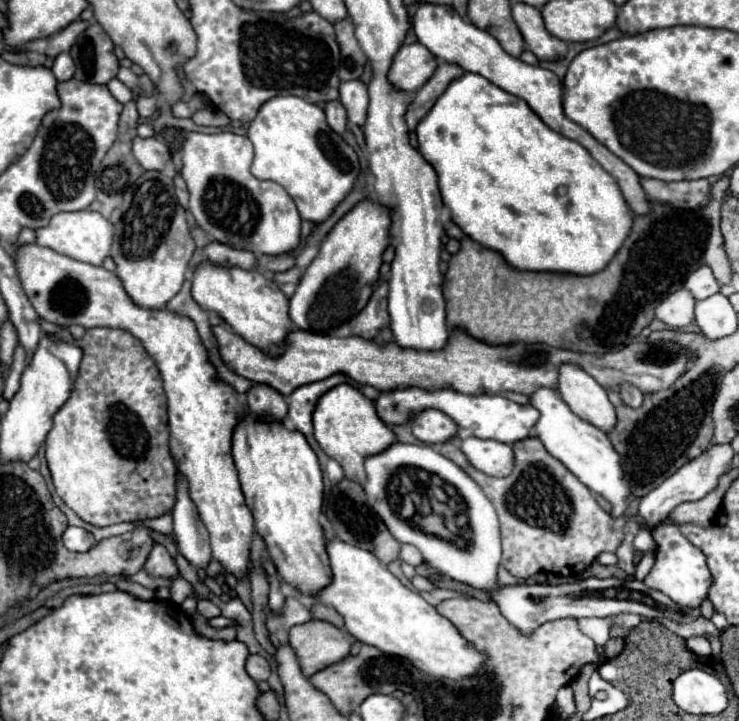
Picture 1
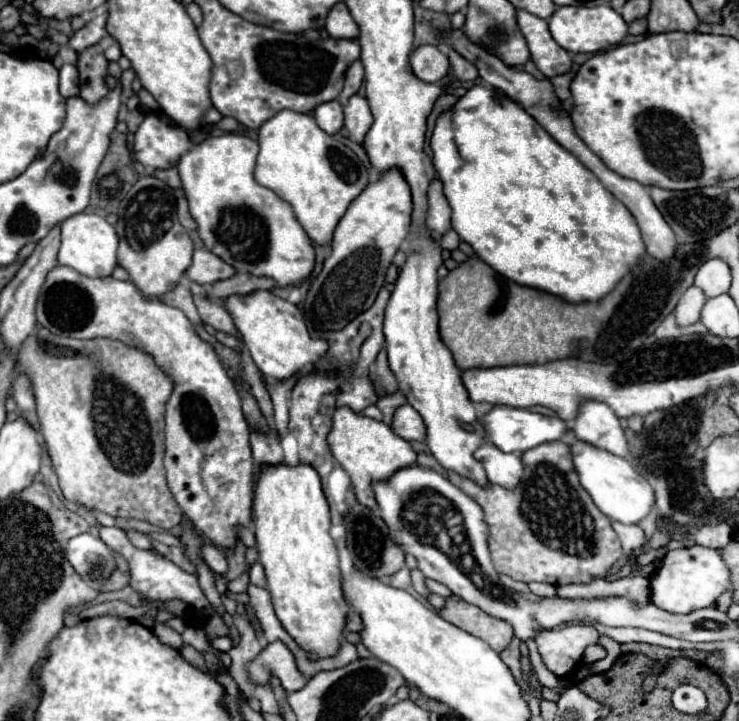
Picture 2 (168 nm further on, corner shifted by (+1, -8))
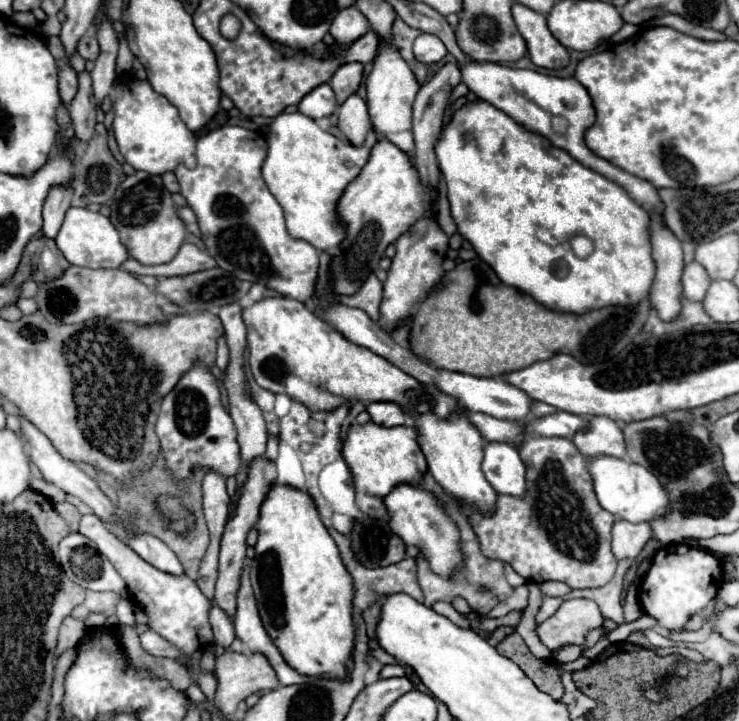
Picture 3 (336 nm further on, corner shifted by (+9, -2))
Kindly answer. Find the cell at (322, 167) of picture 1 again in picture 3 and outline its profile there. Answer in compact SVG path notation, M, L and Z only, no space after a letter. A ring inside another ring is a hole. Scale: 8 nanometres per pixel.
M282 112L278 114L270 126L268 126L268 154L262 164L262 178L268 186L268 190L274 194L278 204L284 210L286 216L286 228L292 238L300 238L310 242L318 250L330 250L336 248L344 238L344 228L336 220L336 204L342 196L344 188L360 174L364 164L368 162L370 150L366 146L352 146L344 144L330 132L324 132L318 128L318 124L304 116L302 112Z

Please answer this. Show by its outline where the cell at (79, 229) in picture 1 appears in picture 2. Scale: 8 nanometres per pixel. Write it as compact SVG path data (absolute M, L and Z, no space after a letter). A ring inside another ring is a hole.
M80 212L62 222L62 246L58 252L58 262L62 266L68 266L90 278L106 278L118 266L116 250L118 250L118 234L114 226L108 224L102 216Z

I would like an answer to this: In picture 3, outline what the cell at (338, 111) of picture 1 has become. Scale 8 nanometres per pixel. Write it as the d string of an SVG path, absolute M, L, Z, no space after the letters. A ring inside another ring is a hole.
M322 84L302 98L302 102L298 104L298 110L302 114L306 114L308 118L318 120L318 118L330 116L336 110L336 106L338 106L338 102L336 102L332 88L328 84Z

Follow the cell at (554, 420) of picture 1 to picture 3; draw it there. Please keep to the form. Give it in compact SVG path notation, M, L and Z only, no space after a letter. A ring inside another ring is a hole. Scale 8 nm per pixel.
M594 456L594 458L588 458L588 472L592 476L594 494L600 506L610 514L614 514L616 518L622 518L628 522L648 522L656 516L662 516L668 510L666 490L660 486L656 476L640 464L628 462L624 458Z

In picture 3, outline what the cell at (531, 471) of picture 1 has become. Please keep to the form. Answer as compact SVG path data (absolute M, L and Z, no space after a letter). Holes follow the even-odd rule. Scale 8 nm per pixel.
M526 438L518 446L520 458L526 464L526 492L524 496L504 496L498 494L496 508L492 514L476 512L472 506L462 504L462 514L470 522L472 530L478 536L480 550L486 558L502 560L514 568L528 582L546 582L558 580L570 588L596 588L604 586L616 570L616 558L610 550L610 530L614 516L606 512L592 490L592 480L586 468L586 458L568 438Z

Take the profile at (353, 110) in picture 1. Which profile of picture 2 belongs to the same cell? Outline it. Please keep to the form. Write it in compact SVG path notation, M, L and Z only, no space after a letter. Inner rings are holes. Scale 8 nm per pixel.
M354 94L348 102L348 106L344 106L344 126L348 130L348 138L362 144L366 132L372 126L372 112L368 106L368 100L360 94Z

